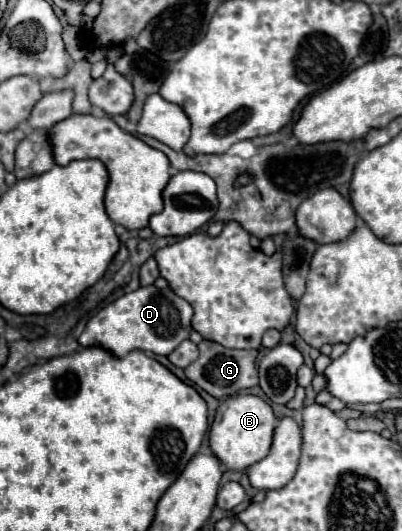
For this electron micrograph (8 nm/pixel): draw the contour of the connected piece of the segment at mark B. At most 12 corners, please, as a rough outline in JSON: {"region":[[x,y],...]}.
{"region":[[258,396],[220,402],[210,450],[228,470],[262,460],[276,416]]}

